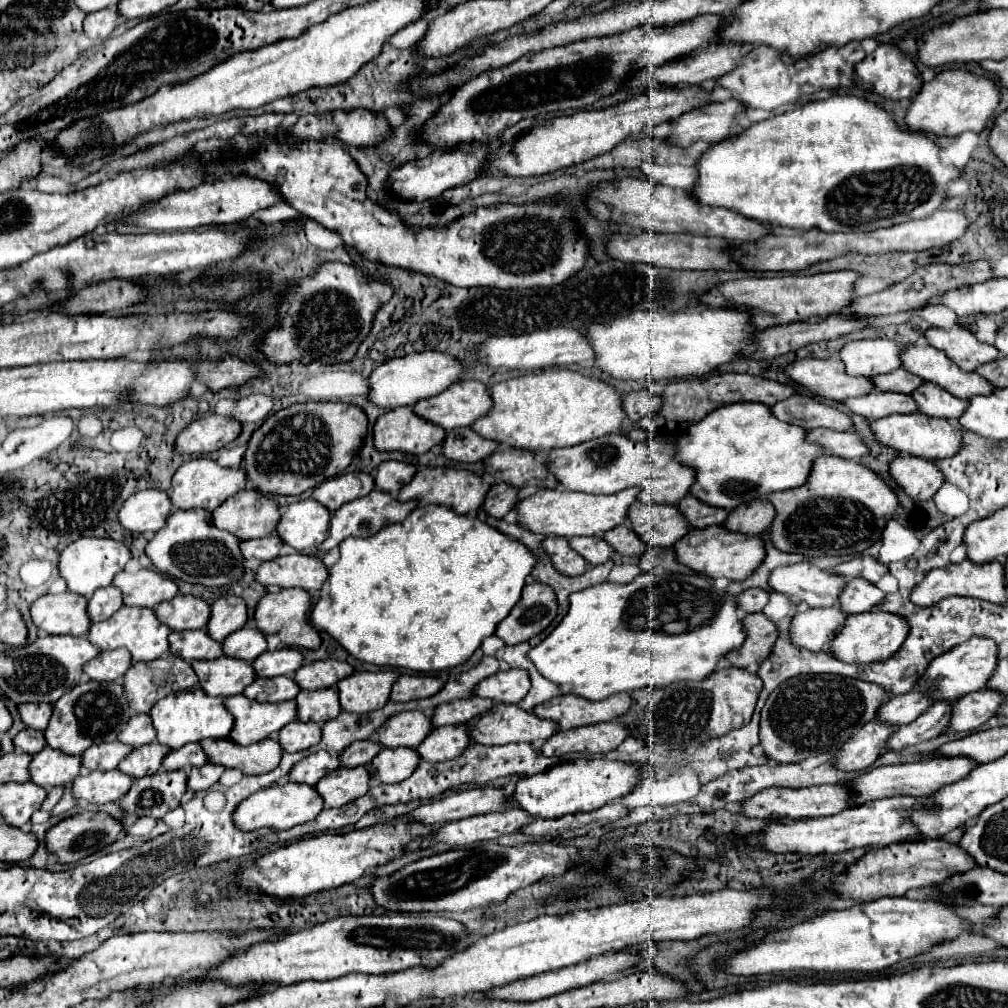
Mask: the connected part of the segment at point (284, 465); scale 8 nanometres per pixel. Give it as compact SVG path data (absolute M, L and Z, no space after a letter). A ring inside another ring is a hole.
M303 402L303 404L293 404L289 408L283 408L275 414L271 414L261 428L257 428L249 440L245 458L243 458L243 468L257 484L257 490L261 492L271 492L271 494L303 494L309 488L319 486L331 476L337 476L343 472L355 458L357 450L363 444L363 438L367 436L367 414L347 402Z

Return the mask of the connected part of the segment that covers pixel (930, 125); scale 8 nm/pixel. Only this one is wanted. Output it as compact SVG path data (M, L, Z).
M945 70L931 82L923 84L919 94L911 100L905 116L909 130L925 132L929 136L959 136L963 132L981 132L987 120L995 114L999 104L999 88L991 78L975 76L965 70Z

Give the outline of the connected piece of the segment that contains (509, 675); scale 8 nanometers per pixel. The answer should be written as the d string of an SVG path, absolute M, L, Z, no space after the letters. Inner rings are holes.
M511 668L507 672L497 672L489 678L485 678L477 688L475 696L491 698L495 702L507 702L517 704L531 688L529 672L521 668Z

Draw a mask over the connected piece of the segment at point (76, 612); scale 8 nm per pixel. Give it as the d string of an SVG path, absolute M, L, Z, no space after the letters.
M45 594L31 604L31 618L45 634L83 636L91 626L87 600L81 594Z

